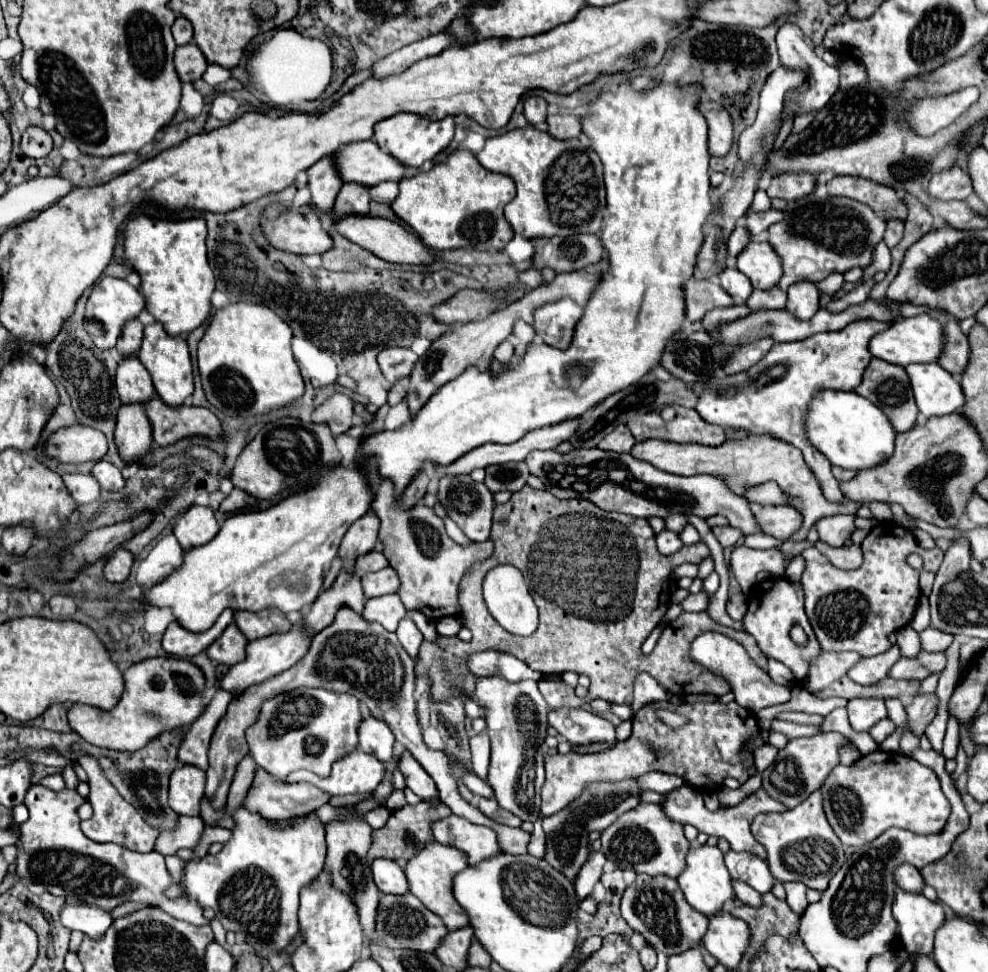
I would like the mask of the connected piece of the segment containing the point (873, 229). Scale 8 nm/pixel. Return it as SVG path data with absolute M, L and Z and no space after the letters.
M813 196L801 198L793 210L787 210L785 220L781 220L769 228L769 244L781 256L781 262L783 262L783 278L779 282L779 288L783 292L787 292L787 288L799 280L821 282L831 272L843 274L849 268L867 266L871 262L873 246L883 238L883 230L885 230L885 222L867 204L861 204L857 200L851 200L851 198L817 200Z

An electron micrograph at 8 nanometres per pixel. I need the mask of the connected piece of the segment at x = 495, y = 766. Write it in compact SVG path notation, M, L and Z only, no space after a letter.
M501 676L477 678L477 702L485 708L487 734L491 738L491 764L487 782L495 790L495 800L521 820L535 822L541 806L541 786L545 780L543 756L547 738L549 706L535 680L507 682Z

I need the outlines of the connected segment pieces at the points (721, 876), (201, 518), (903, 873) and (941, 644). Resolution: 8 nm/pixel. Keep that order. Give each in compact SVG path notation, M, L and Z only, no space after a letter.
M699 846L691 848L687 854L687 868L677 878L687 902L705 916L713 916L727 908L729 900L735 898L733 882L729 878L729 870L723 862L723 852L715 846Z
M191 506L173 526L173 534L183 550L211 542L219 532L215 514L207 506Z
M903 864L893 874L895 874L895 882L901 890L909 890L909 894L921 894L923 892L925 878L921 876L921 872L915 866Z
M927 628L919 636L921 636L921 648L925 652L943 652L953 642L951 634L945 634L945 632L935 630L935 628Z

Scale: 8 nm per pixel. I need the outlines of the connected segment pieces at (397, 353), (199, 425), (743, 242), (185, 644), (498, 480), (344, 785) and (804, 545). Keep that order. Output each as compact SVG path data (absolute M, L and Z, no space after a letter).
M391 346L391 348L381 350L381 354L377 354L377 362L379 362L383 376L393 384L401 376L411 374L413 364L417 362L417 354L411 348Z
M151 398L145 406L147 418L153 426L153 440L157 446L171 446L189 436L205 436L211 440L223 438L223 428L219 418L207 408L195 406L165 406L161 398Z
M737 226L733 230L733 234L729 236L729 240L727 240L727 252L729 252L729 256L737 256L749 242L751 242L749 230L745 226Z
M223 610L221 616L217 618L217 622L205 630L205 632L189 632L185 630L179 622L171 622L163 634L163 648L179 658L191 658L199 652L203 652L211 642L215 642L219 638L219 634L223 634L225 626L229 626L233 622L233 610Z
M507 462L507 464L499 464L499 466L487 466L485 468L487 476L485 476L485 486L491 492L517 492L527 484L529 478L529 470L525 462Z
M361 750L351 752L333 764L329 778L313 776L313 772L293 772L283 780L285 783L309 782L329 796L347 796L347 794L367 794L377 788L383 778L385 766L371 754Z
M787 540L787 542L779 544L777 550L781 550L785 556L797 556L797 554L801 554L801 550L807 550L807 548L811 548L811 546L815 546L815 542L805 540L805 542L797 542L797 544L795 544L795 542Z

